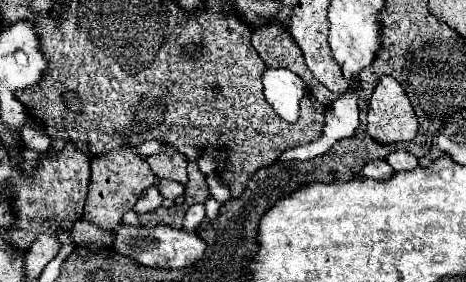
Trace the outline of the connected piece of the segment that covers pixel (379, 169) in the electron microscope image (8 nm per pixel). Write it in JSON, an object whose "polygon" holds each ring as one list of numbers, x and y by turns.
{"polygon":[[372,160,362,170,364,178,374,178,374,180,388,180,392,178,392,174,394,174,394,168,386,160]]}

